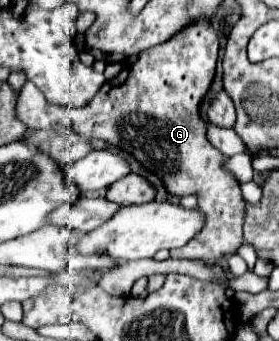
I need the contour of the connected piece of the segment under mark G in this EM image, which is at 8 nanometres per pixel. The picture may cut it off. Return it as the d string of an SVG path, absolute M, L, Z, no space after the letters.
M197 21L177 33L173 39L169 39L163 45L151 47L139 55L139 59L131 65L127 65L115 79L105 81L99 93L83 107L61 107L61 105L49 105L49 101L43 97L41 89L35 87L35 83L25 81L19 103L17 103L17 115L29 129L75 129L83 137L89 139L105 139L111 145L123 147L129 151L137 161L141 161L147 169L155 171L169 193L173 195L199 195L199 209L207 215L207 225L195 239L191 239L183 249L171 249L171 257L175 259L205 259L207 263L217 263L229 253L235 253L237 247L243 243L241 227L243 227L243 211L245 211L245 199L241 197L239 183L233 175L225 173L221 169L223 155L207 141L205 137L205 121L199 119L199 103L209 89L209 83L215 75L215 63L217 63L217 51L219 51L219 37L215 29L205 23Z

